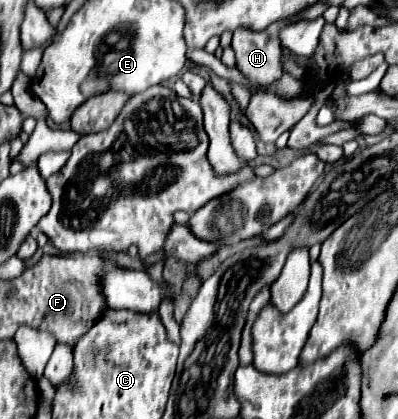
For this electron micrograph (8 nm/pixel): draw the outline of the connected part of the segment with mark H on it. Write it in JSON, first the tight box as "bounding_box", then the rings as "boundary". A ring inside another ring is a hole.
{"bounding_box":[231,20,285,92],"boundary":[[[285,20],[271,24],[261,34],[251,34],[251,30],[233,32],[231,48],[235,50],[237,70],[249,80],[251,92],[265,90],[283,76],[277,32],[285,24]]]}

